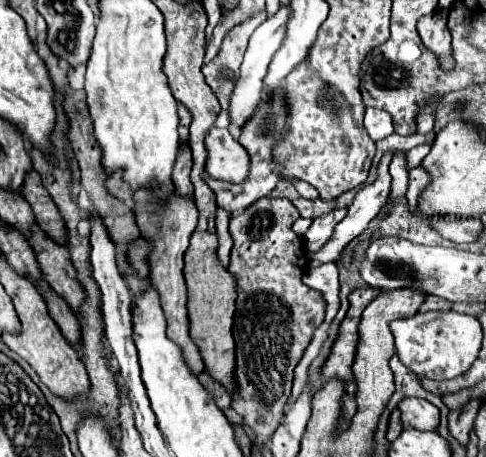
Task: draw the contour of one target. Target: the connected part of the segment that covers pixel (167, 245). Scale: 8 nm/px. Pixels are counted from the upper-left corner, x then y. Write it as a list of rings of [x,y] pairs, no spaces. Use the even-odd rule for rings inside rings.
[[[139,190],[133,198],[137,202],[135,206],[135,216],[137,216],[137,226],[141,234],[153,244],[153,254],[151,254],[151,280],[159,288],[161,296],[161,308],[167,316],[167,334],[173,342],[177,342],[183,350],[183,356],[189,364],[189,368],[199,374],[203,370],[203,358],[199,354],[199,348],[193,344],[189,336],[189,316],[187,316],[187,288],[185,288],[185,278],[183,278],[183,254],[189,246],[189,238],[197,226],[197,208],[195,200],[191,198],[181,198],[177,194],[171,196],[171,202],[155,208],[153,194],[149,190]]]

